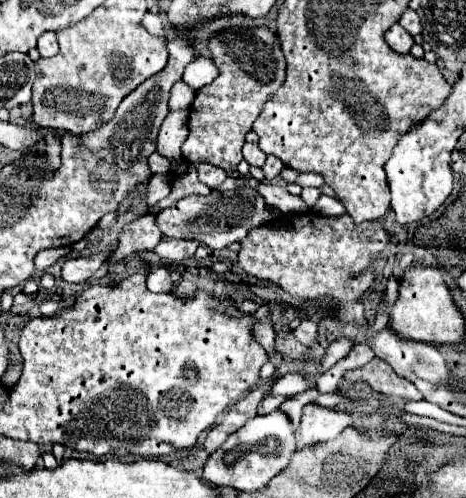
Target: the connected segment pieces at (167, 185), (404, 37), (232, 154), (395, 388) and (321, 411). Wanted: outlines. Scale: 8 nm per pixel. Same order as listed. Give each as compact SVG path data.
M153 175L153 179L147 185L147 205L155 205L163 197L171 193L171 177L169 175Z
M393 25L385 33L385 41L395 53L409 53L409 49L413 47L413 37L401 25Z
M267 27L219 33L209 41L209 51L221 73L213 83L197 91L189 115L189 137L181 151L189 163L205 161L225 171L235 171L237 163L243 159L241 147L245 143L245 133L251 131L265 99L285 81L285 57L277 35Z
M377 357L359 369L347 371L343 375L343 379L349 383L363 381L363 383L371 385L375 391L381 391L389 397L397 397L397 399L405 399L405 401L421 401L423 399L423 395L413 387L413 383L401 379L393 371L393 367L389 367L389 363L385 363Z
M309 403L303 409L301 425L297 431L297 449L313 447L335 439L335 435L339 435L349 423L351 423L351 417L347 413L329 411L325 407Z

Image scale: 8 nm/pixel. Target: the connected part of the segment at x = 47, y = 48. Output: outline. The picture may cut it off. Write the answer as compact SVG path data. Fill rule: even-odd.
M43 33L39 37L37 49L39 49L41 57L53 57L53 55L57 55L59 53L59 45L57 45L57 39L55 39L55 33Z

